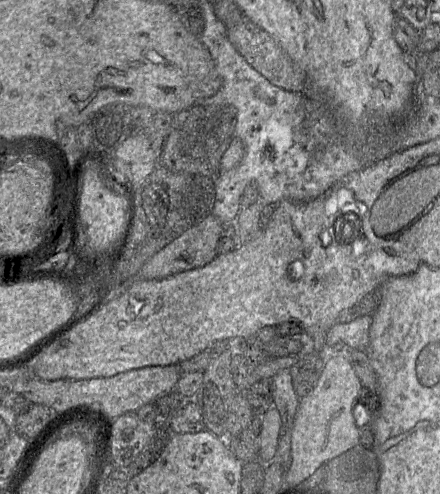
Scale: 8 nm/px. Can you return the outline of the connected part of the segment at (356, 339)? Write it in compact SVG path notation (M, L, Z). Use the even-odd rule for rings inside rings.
M372 315L358 316L350 323L335 323L326 335L326 346L344 343L352 349L366 350Z

